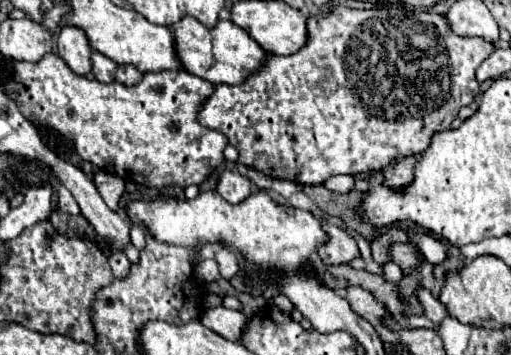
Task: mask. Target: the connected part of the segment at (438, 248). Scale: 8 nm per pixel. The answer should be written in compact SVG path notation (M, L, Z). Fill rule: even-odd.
M410 232L410 238L420 246L422 254L430 264L440 264L446 258L446 248L438 238L430 234L420 234L420 232Z

